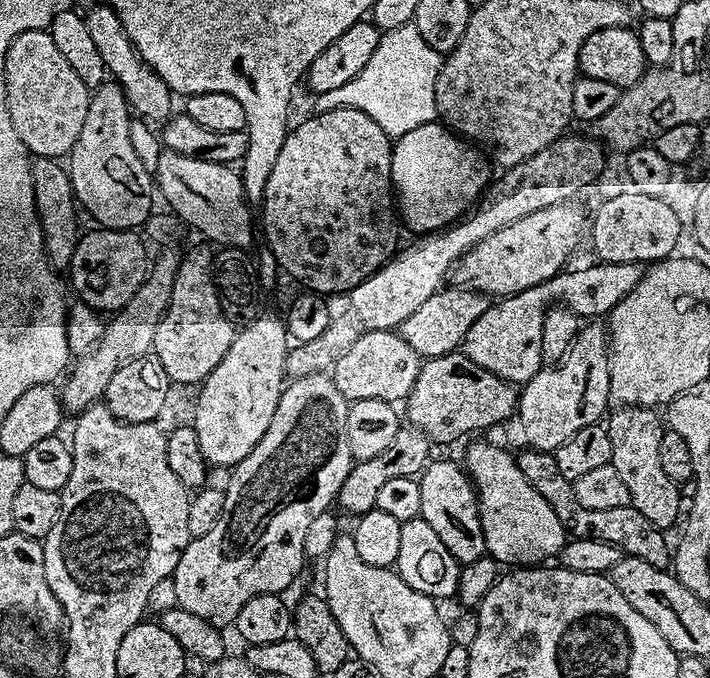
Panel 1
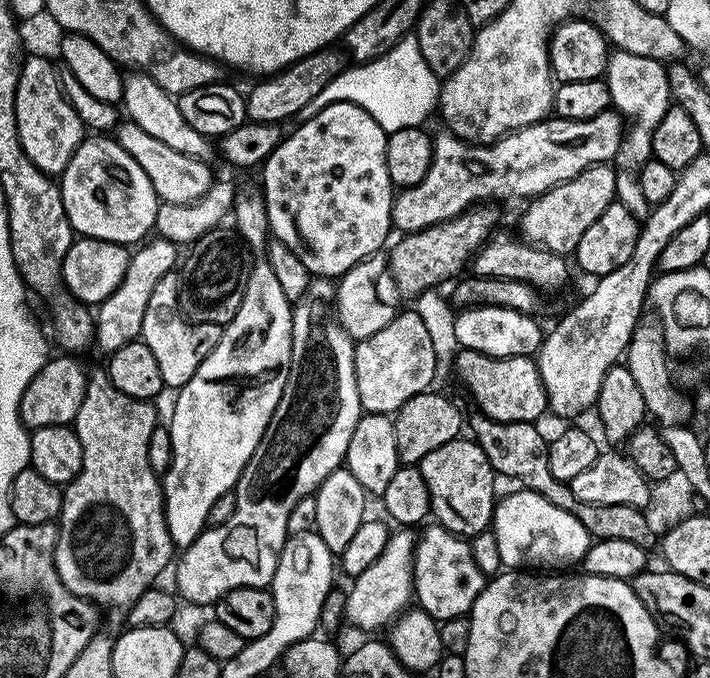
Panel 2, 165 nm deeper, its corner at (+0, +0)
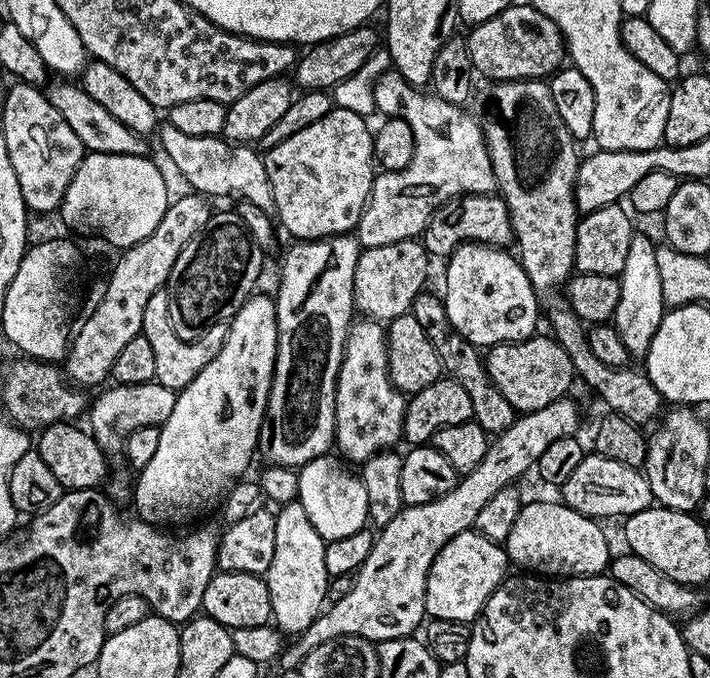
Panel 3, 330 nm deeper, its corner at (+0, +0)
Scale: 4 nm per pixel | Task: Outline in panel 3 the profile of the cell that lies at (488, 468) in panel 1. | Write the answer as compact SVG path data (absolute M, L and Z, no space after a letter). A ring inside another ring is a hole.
M548 500L525 503L520 509L514 526L506 541L509 561L517 569L532 574L543 574L548 578L567 578L569 576L599 576L609 567L610 551L608 540L591 516L584 516L578 510L563 502L551 504Z

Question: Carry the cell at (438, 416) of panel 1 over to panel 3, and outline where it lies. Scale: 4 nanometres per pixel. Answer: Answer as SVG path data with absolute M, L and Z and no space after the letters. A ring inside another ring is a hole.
M533 334L526 340L515 340L509 344L494 344L484 356L484 368L490 374L494 386L514 406L517 414L542 410L550 402L569 395L568 387L574 381L570 354L551 335Z

